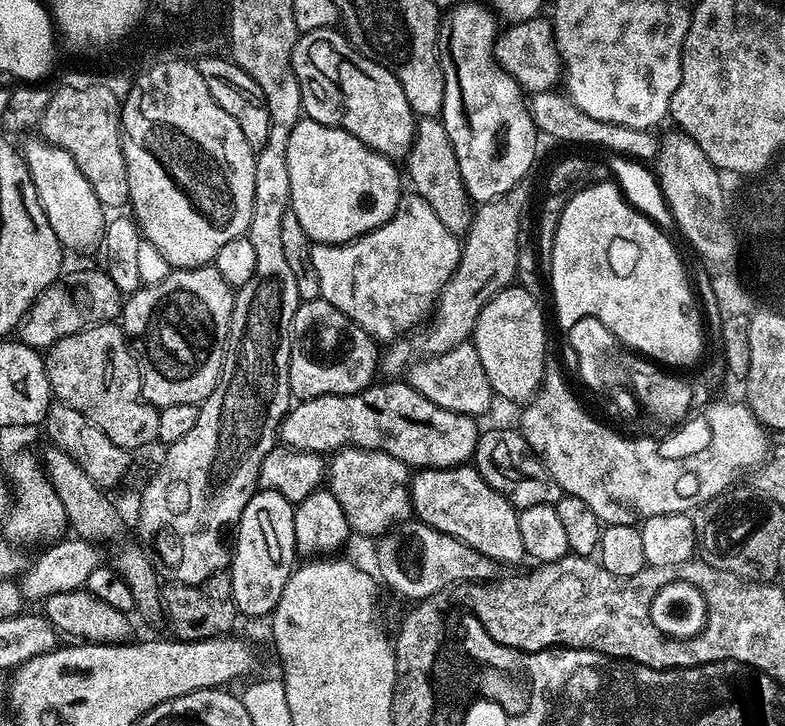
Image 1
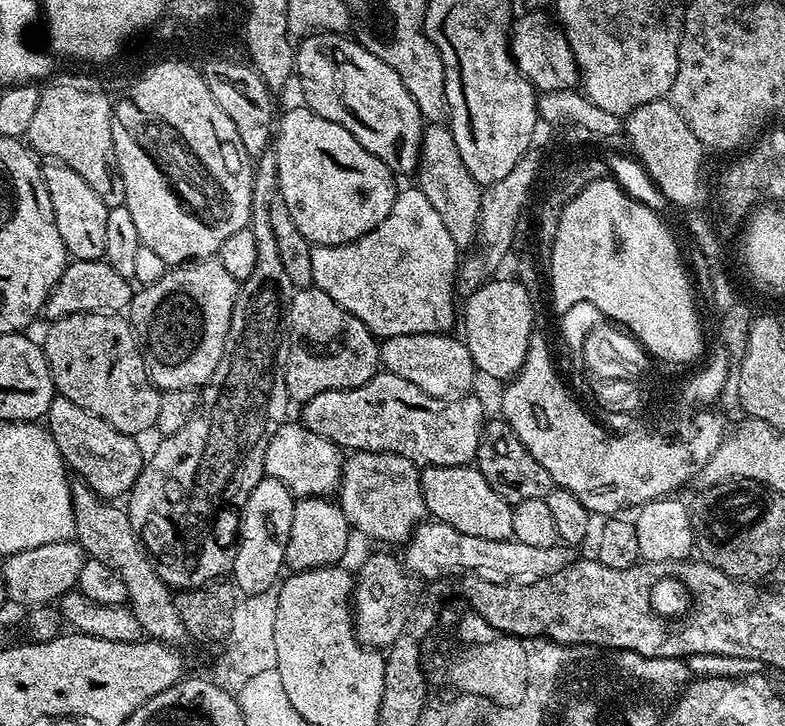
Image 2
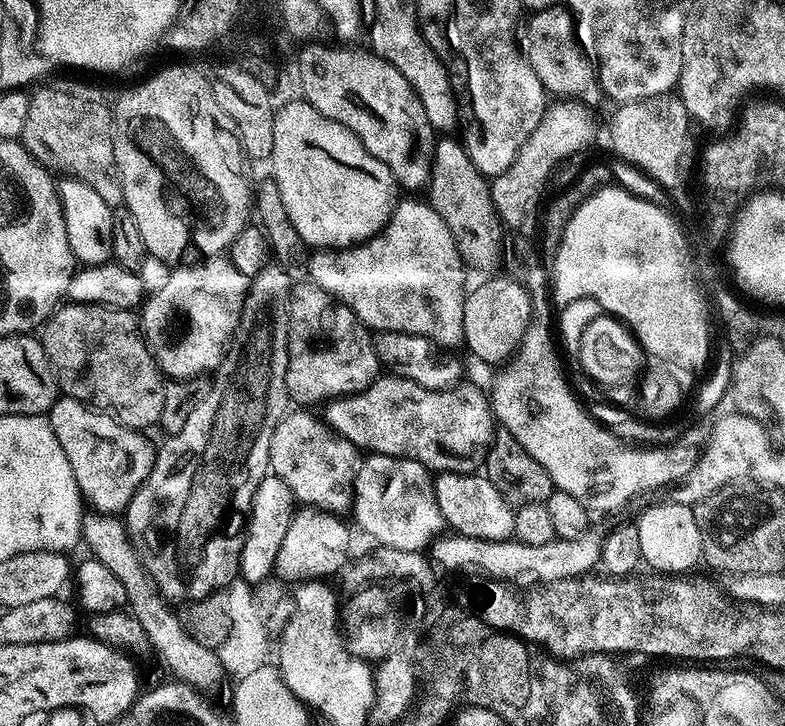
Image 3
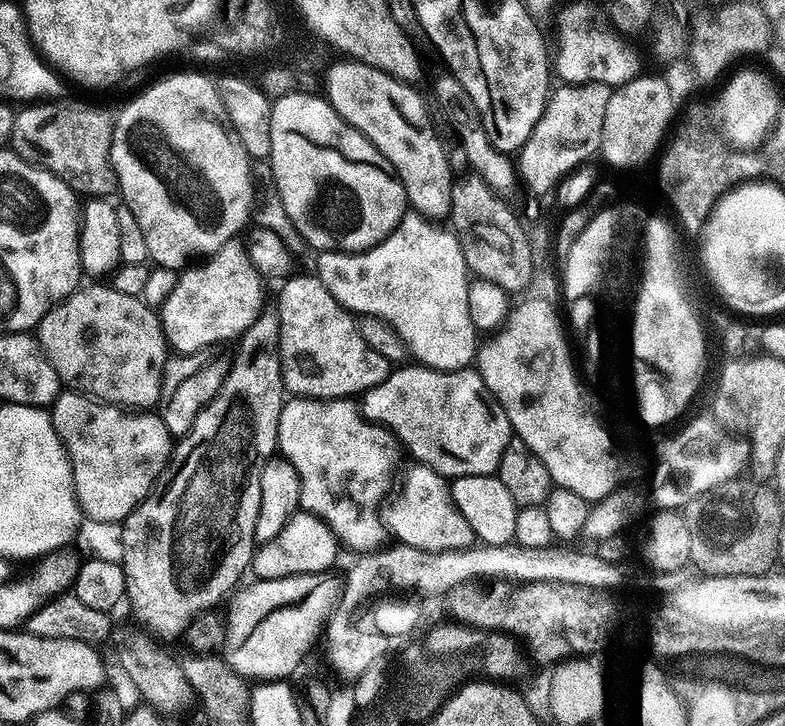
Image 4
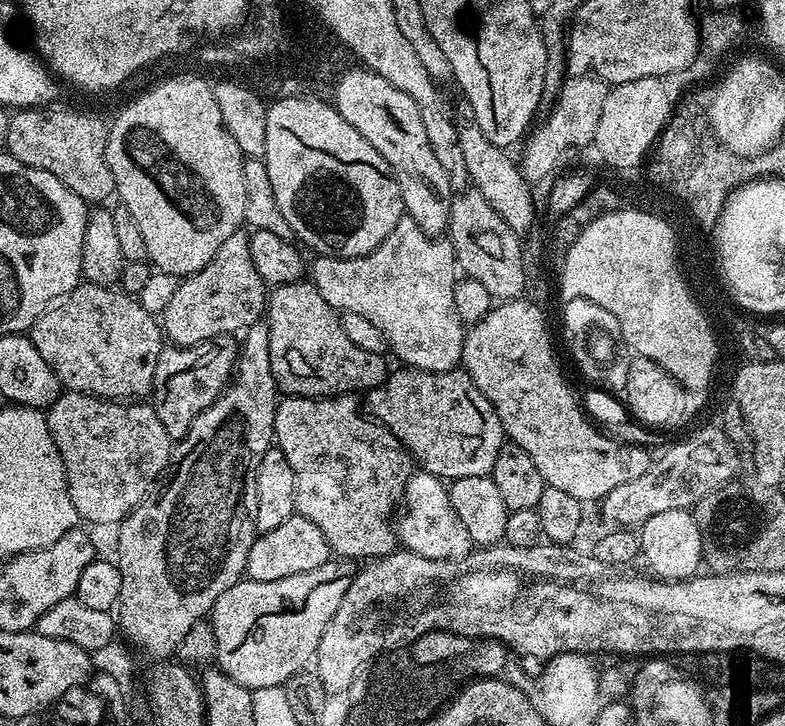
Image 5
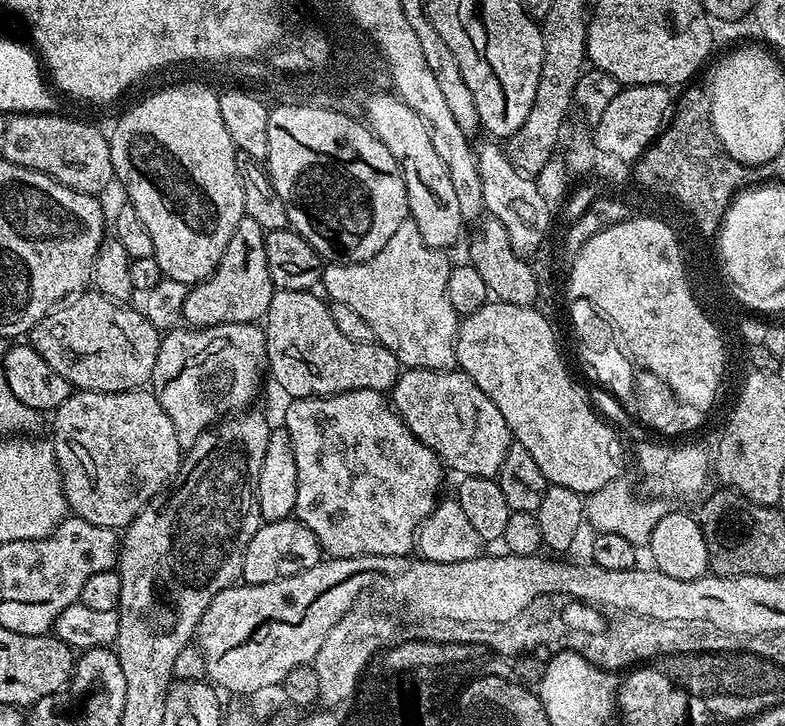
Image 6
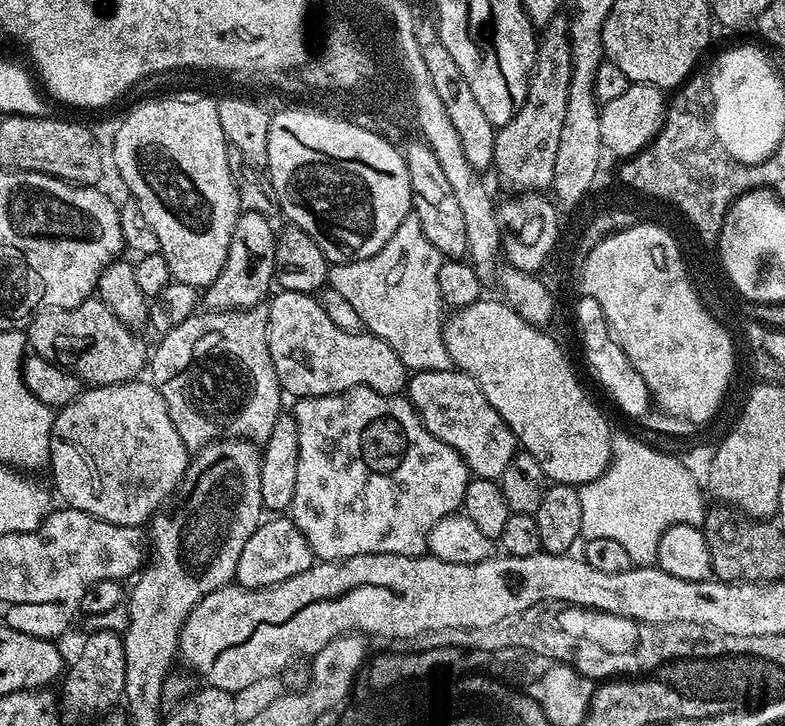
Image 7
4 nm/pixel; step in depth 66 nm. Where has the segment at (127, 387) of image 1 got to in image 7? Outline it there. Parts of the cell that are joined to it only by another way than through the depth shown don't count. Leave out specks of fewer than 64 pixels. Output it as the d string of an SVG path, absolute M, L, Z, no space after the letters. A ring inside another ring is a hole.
M89 298L73 308L45 308L32 317L26 329L26 344L35 355L46 358L51 364L57 364L67 372L72 372L85 385L121 384L127 380L135 380L145 371L150 360L150 348L133 329L127 328L120 321L118 314L110 310L99 298Z

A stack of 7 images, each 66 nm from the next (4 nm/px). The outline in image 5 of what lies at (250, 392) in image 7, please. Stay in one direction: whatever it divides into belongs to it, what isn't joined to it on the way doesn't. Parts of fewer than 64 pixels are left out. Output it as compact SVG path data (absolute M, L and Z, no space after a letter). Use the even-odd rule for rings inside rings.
M217 338L206 344L168 346L161 352L153 384L156 417L166 426L168 435L179 442L188 435L188 428L223 395L233 379L238 361L238 344L232 338Z

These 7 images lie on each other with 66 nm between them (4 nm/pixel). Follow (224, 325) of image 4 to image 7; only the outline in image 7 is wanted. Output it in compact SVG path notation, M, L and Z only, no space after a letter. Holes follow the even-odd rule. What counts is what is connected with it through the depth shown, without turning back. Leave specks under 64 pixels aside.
M241 211L238 222L234 226L234 236L230 238L230 252L226 258L226 266L220 277L209 288L203 289L202 304L207 311L241 312L265 303L269 295L268 287L273 287L273 277L276 275L276 236L270 234L265 238L265 252L239 252L242 236L258 235L260 223L262 220L257 213Z

